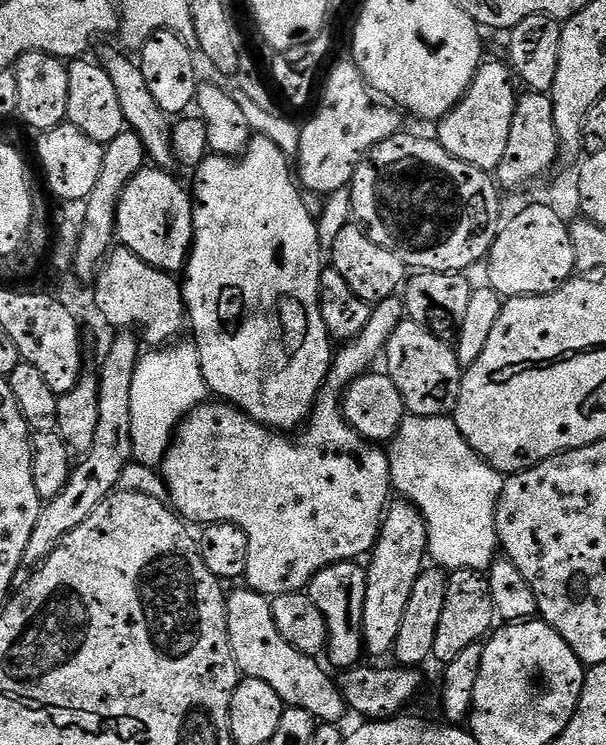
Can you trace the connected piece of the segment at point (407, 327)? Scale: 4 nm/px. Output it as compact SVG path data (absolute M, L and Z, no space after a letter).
M407 318L400 321L400 324L390 334L388 346L382 353L383 359L388 359L386 375L392 379L394 386L398 386L398 394L402 394L402 402L405 409L413 416L452 416L458 406L458 394L460 393L460 378L462 369L456 349L449 341L439 340L430 330L418 326L418 322Z

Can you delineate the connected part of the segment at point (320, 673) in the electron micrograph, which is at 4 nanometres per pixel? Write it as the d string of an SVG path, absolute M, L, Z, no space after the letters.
M241 586L237 592L229 591L226 599L230 650L241 677L258 678L258 682L266 682L266 686L271 686L287 707L301 708L315 716L317 721L339 725L344 712L349 711L340 693L339 683L324 673L325 665L320 665L321 661L317 657L294 650L294 646L290 646L290 642L278 634L278 626L274 626L271 599L247 586Z

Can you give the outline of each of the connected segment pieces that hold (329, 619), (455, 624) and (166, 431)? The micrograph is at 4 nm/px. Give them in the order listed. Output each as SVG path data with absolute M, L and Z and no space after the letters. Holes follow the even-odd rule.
M359 563L331 564L324 568L308 584L306 594L322 610L328 627L327 663L333 664L336 670L355 668L361 663L360 655L365 655L364 627L362 626L362 610L366 602L366 586L368 573Z
M458 569L448 576L446 606L442 606L442 618L438 622L438 634L434 638L431 659L440 660L441 665L454 662L462 650L481 643L493 631L498 617L491 600L489 577L474 569ZM493 623L493 624L492 624Z
M180 343L145 351L134 370L134 386L130 390L130 430L132 459L137 465L159 469L176 434L176 427L199 404L205 403L209 395L195 343Z

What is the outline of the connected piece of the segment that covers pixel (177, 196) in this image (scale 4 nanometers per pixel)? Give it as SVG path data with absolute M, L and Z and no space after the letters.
M145 166L141 172L134 174L122 190L122 198L118 202L116 211L116 235L119 243L125 248L129 248L142 262L146 262L157 272L167 272L169 274L183 273L187 262L188 254L192 251L192 205L193 197L172 177L171 171L157 168L155 166Z

